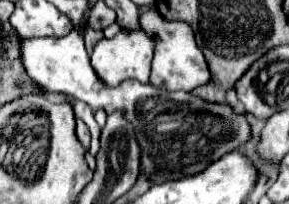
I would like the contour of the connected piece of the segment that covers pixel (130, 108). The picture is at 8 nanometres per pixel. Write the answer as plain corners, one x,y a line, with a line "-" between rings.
75,27
71,34
65,38
23,38
21,40
21,58
27,74
41,84
49,92
61,92
67,96
73,96
85,104
89,104
93,110
105,110
111,112
123,112
125,118
133,124
135,136
139,140
141,148
141,174
151,184
163,184
167,180
177,180
185,176
193,176
199,170
207,168
211,162
219,160
221,156
237,150
245,142
251,140
251,126
245,120
245,114
237,114
227,102
215,104
207,102
203,98
193,96
191,92
167,92
165,88
155,88
151,84
141,84
137,80
125,80
119,86
107,86
95,70
91,68
91,58
85,50
83,28

